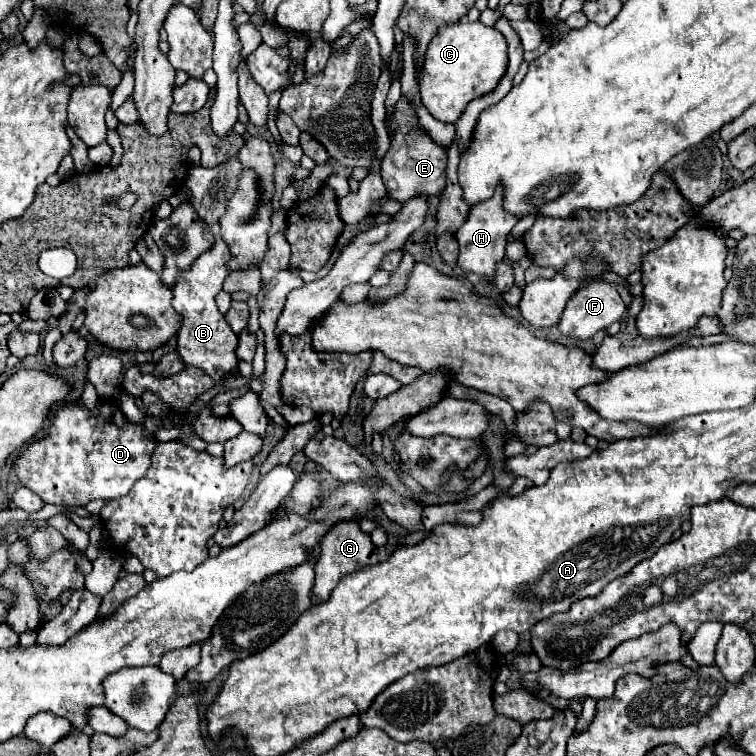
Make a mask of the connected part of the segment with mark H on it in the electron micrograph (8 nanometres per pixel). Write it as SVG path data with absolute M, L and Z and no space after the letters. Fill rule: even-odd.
M499 188L499 192L495 192L489 200L471 206L465 224L455 234L457 240L459 240L459 260L457 260L457 264L467 272L475 272L475 274L479 274L487 280L493 280L495 266L505 256L507 236L511 234L511 228L517 224L517 220L519 218L511 216L511 212L503 212L503 188Z

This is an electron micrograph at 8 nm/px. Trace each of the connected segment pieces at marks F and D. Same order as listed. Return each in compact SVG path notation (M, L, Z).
M591 282L575 292L561 316L559 330L569 338L591 338L625 314L617 288L607 282Z
M81 402L61 406L51 418L49 436L33 442L15 460L13 468L21 484L41 496L45 504L83 508L97 498L111 500L125 496L147 474L157 442L145 438L143 426L133 426L113 404L99 402L99 408L97 412L83 410Z

